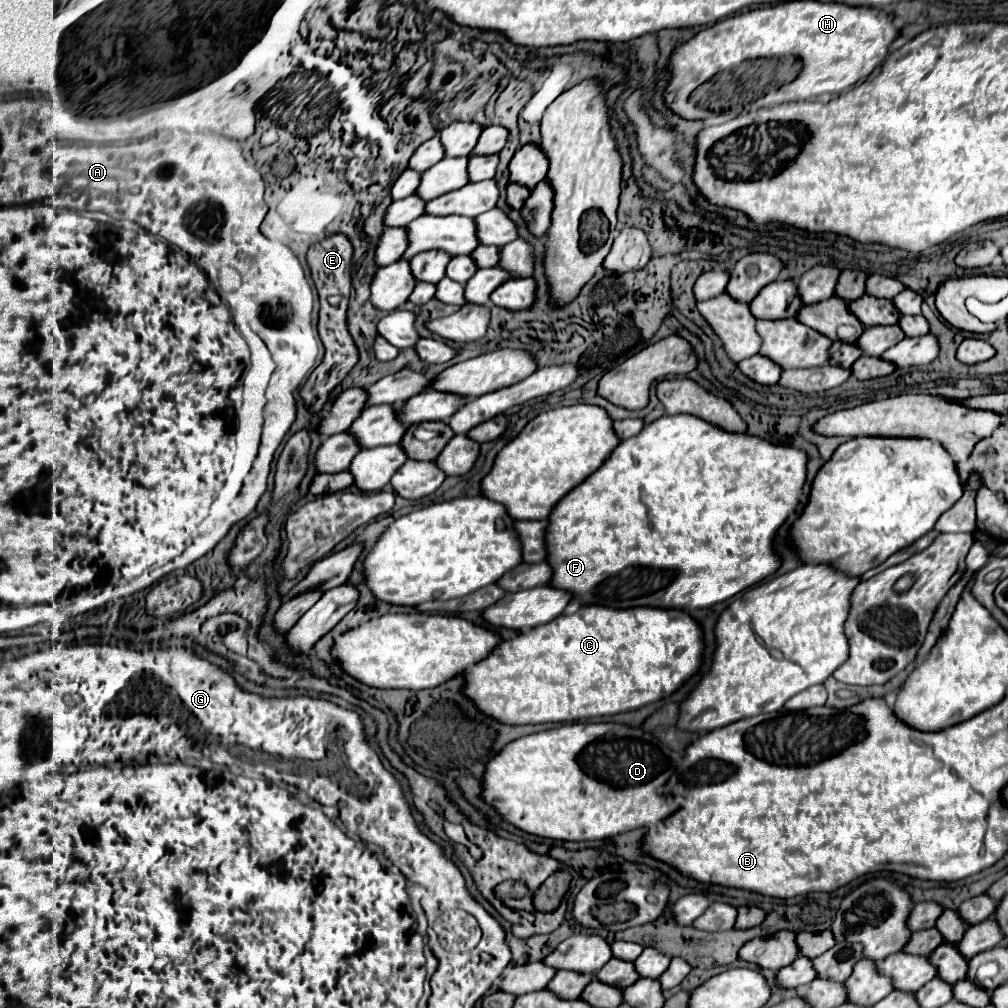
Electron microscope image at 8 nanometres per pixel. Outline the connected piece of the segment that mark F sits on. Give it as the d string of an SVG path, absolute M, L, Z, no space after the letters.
M675 414L675 416L661 416L659 420L647 424L643 430L641 418L631 420L617 420L615 432L623 440L609 460L587 478L587 482L579 484L567 498L557 504L549 516L549 528L547 528L547 562L553 566L553 578L551 586L563 588L573 594L573 602L589 602L589 604L605 604L613 608L633 608L633 606L657 606L657 608L679 608L691 612L693 608L711 608L717 602L729 600L735 594L751 588L753 584L761 582L763 578L775 574L783 560L775 552L775 538L779 528L785 524L785 520L795 512L797 504L801 502L803 486L807 480L807 462L809 456L793 446L773 444L765 438L751 436L751 434L737 434L737 432L723 432L719 428L711 428L705 420L699 420L695 416L687 414Z

